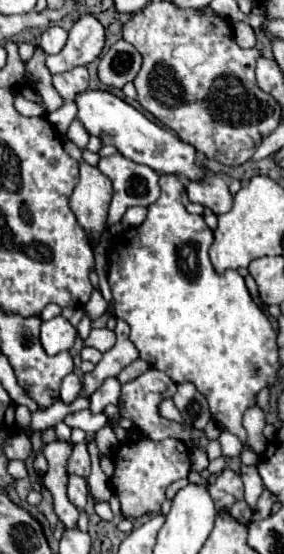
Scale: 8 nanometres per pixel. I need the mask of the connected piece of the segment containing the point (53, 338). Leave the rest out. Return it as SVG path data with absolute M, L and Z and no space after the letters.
M63 316L47 320L41 324L41 344L49 356L55 356L63 350L69 350L77 338L75 328Z

